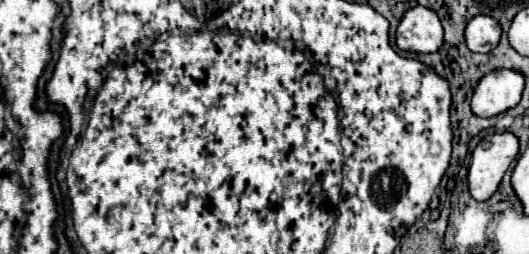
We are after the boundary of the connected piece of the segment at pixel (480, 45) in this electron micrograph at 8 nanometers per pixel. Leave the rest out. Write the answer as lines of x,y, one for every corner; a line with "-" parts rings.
473,16
465,28
465,40
467,48
473,52
491,52
501,38
501,26
491,16

